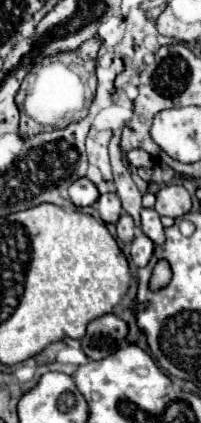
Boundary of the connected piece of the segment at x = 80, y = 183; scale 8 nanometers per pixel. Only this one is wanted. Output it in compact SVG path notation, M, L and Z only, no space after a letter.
M80 178L76 180L70 188L68 188L68 196L70 196L70 202L76 206L76 208L84 208L84 206L92 206L96 204L98 200L98 190L96 186L88 180L88 178Z

